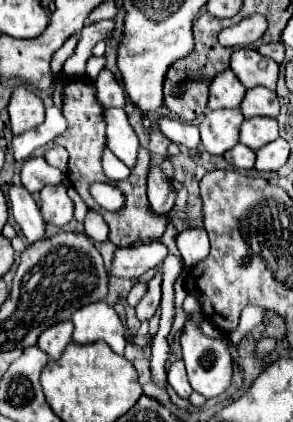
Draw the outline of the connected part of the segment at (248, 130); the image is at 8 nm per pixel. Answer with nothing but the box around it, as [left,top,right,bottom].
[241,117,277,151]

